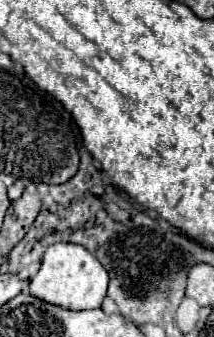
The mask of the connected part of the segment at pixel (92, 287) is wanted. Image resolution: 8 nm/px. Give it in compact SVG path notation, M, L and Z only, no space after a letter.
M55 243L51 245L41 259L39 273L31 279L29 291L33 297L73 311L83 309L97 309L103 303L103 297L107 295L109 275L103 269L103 265L93 257L83 245L77 243Z

